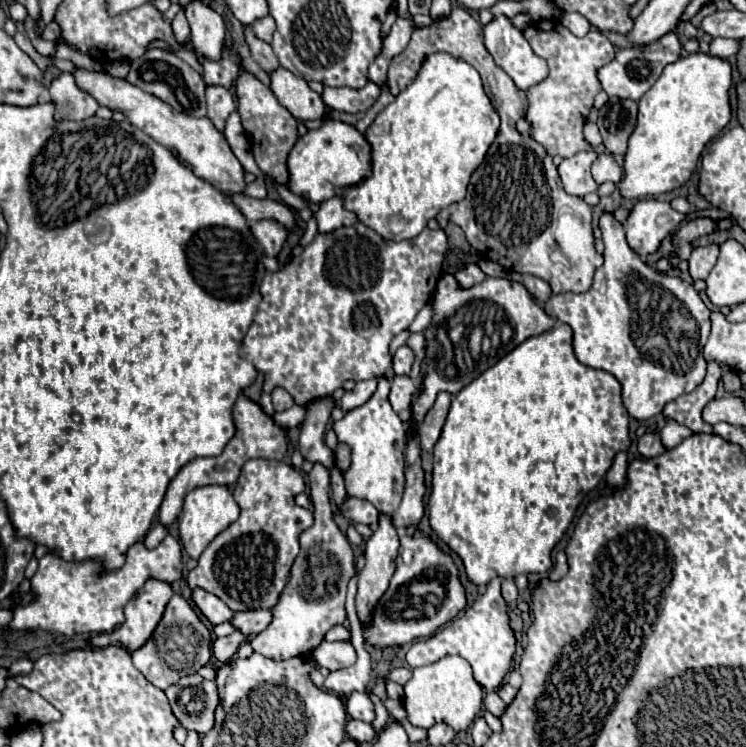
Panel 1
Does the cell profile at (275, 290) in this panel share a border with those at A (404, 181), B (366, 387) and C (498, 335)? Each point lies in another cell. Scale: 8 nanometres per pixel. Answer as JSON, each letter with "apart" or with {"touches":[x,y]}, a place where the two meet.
{"A":{"touches":[390,239]},"B":{"touches":[370,377]},"C":{"touches":[436,285]}}

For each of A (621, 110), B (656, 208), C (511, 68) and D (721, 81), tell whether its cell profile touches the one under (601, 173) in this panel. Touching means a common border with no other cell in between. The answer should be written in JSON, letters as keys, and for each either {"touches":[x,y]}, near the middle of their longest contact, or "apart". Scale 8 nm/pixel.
{"A":{"touches":[610,153]},"B":"apart","C":"apart","D":{"touches":[621,176]}}

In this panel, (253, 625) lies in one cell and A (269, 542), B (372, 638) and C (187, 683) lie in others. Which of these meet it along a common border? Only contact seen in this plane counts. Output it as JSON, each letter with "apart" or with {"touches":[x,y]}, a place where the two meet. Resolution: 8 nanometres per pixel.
{"A":{"touches":[253,609]},"B":"apart","C":"apart"}

